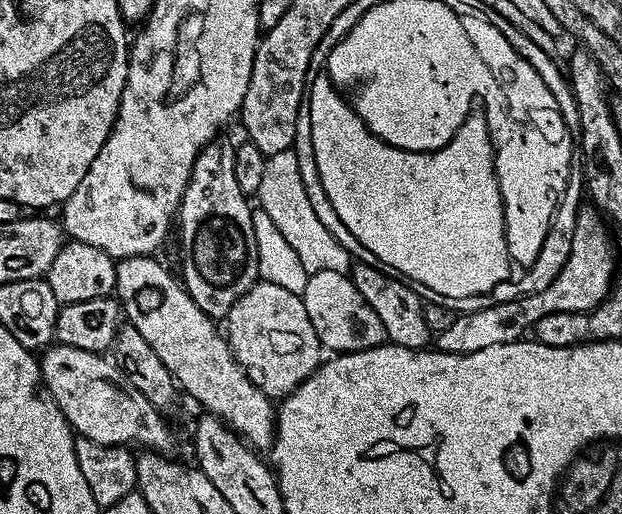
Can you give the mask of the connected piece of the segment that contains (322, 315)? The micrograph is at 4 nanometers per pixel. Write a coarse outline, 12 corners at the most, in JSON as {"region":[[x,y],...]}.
{"region":[[339,271],[311,273],[301,294],[334,354],[386,344],[379,315]]}

